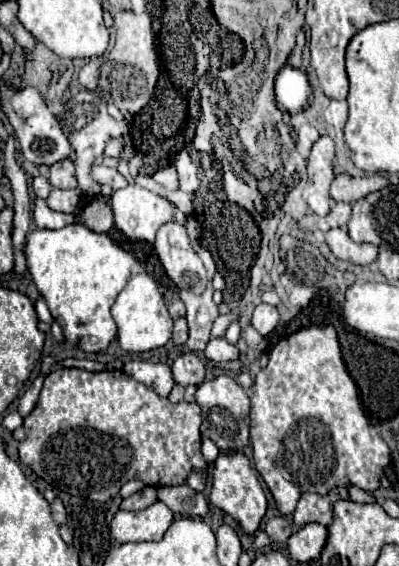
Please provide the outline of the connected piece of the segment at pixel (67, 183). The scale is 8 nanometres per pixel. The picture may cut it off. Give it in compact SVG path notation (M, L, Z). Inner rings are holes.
M70 160L54 164L50 168L50 184L54 188L60 188L60 190L76 188L78 182L76 182L76 168L74 168L74 164Z

